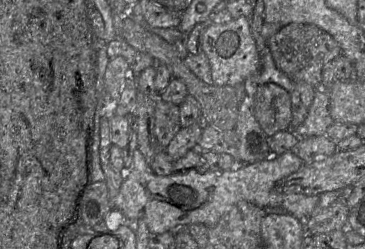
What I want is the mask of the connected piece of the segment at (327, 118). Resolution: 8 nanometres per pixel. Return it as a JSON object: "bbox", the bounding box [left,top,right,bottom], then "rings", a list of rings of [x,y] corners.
{"bbox":[292,88,334,138],"rings":[[[316,88],[313,102],[304,122],[292,131],[299,138],[326,135],[328,128],[334,123],[331,118],[330,96],[328,90]]]}

